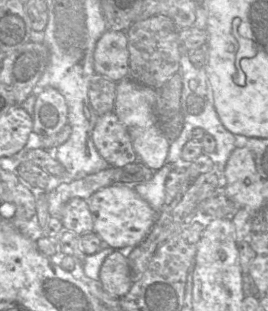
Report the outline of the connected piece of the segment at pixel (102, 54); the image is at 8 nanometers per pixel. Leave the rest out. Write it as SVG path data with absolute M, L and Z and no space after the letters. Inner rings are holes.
M105 31L98 39L93 54L94 71L119 82L129 77L129 52L124 31Z

